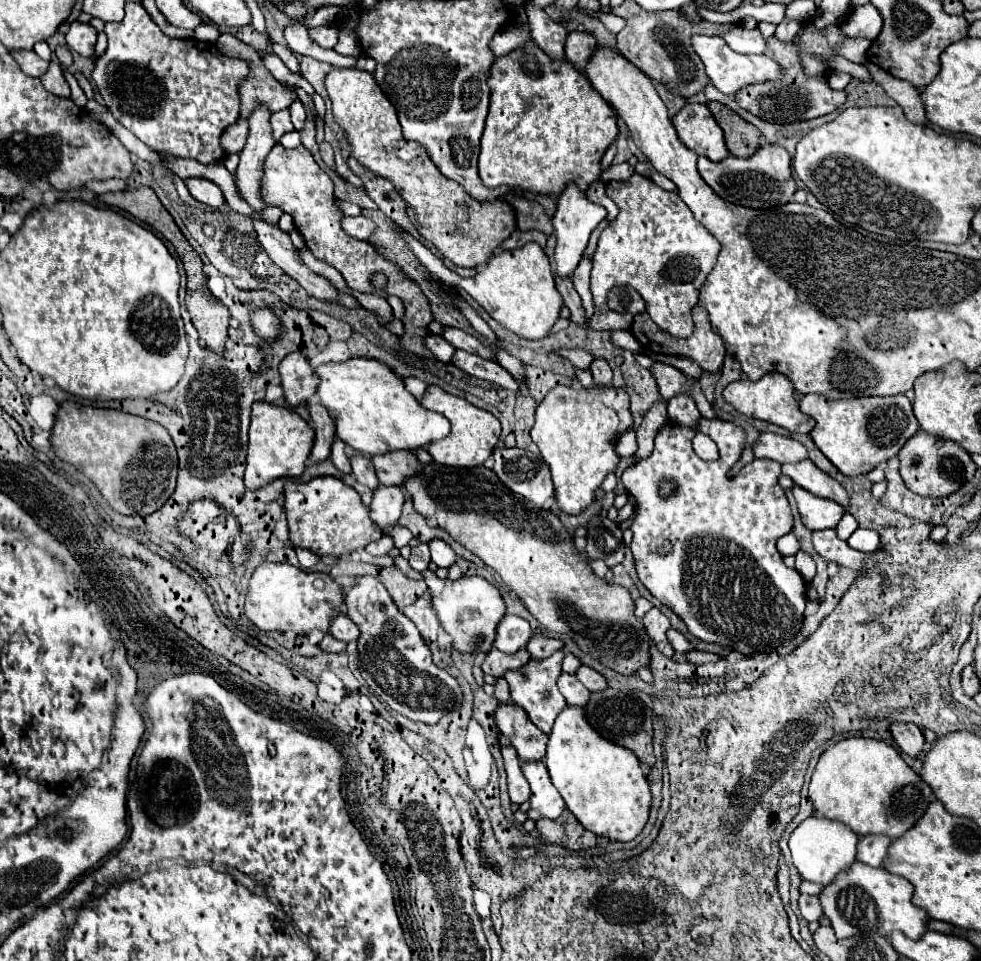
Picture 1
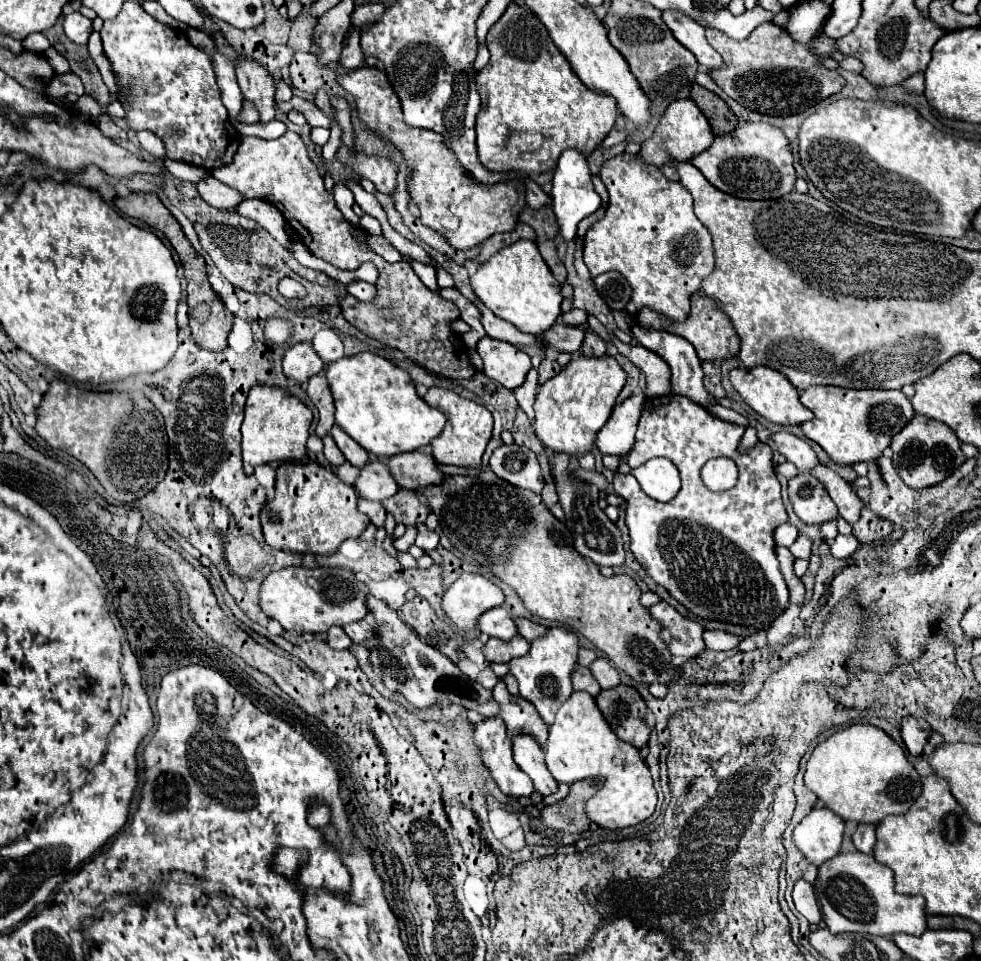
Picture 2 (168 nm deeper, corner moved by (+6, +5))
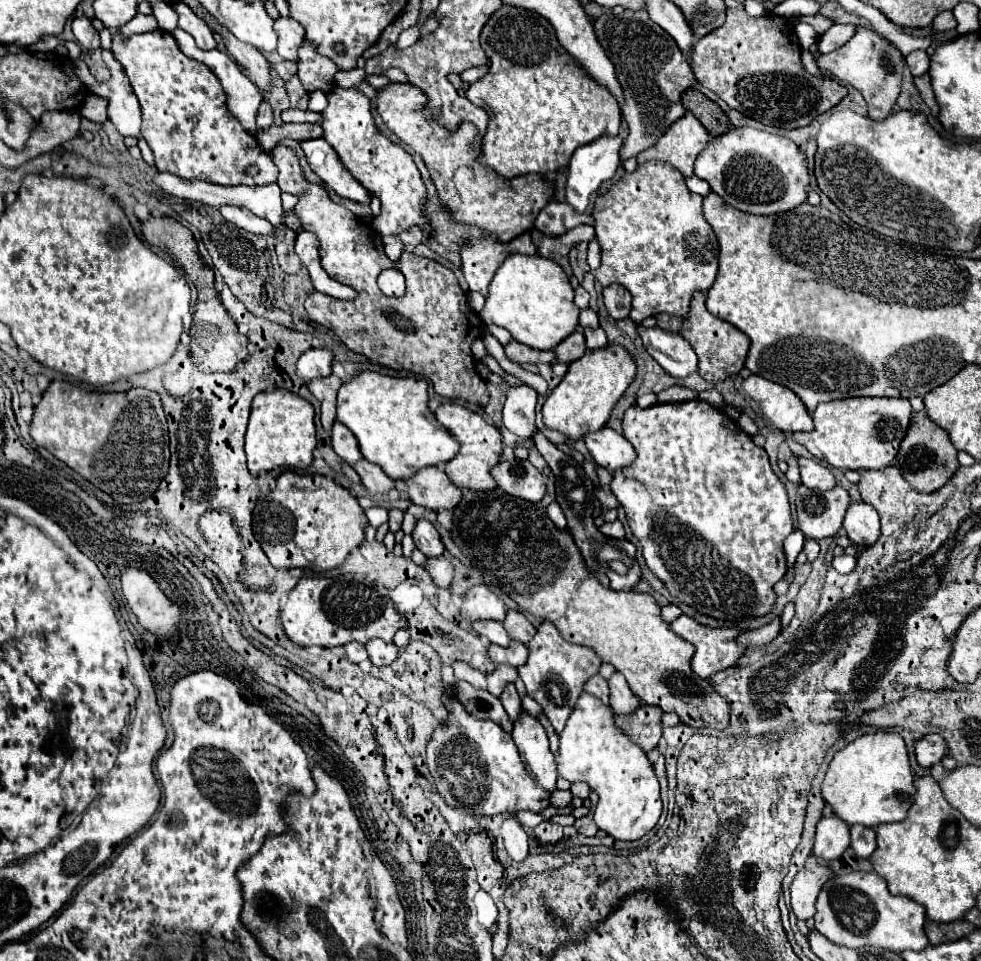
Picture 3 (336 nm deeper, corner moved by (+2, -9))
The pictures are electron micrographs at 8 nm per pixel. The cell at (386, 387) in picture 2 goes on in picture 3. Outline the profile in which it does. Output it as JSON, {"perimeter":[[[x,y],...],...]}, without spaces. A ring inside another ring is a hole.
{"perimeter":[[[364,370],[350,382],[344,382],[338,390],[338,422],[342,422],[358,440],[362,456],[378,464],[392,480],[404,480],[422,466],[438,466],[458,454],[458,440],[434,418],[428,410],[426,380],[416,378],[394,378],[374,370]]]}

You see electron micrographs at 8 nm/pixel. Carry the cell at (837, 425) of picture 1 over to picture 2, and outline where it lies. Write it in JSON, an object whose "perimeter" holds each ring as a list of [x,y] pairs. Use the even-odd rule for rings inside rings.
{"perimeter":[[[810,386],[800,396],[800,402],[814,412],[814,420],[804,422],[800,428],[806,438],[820,444],[826,454],[836,464],[856,464],[856,462],[870,462],[882,456],[884,448],[890,446],[894,434],[898,434],[914,416],[910,400],[900,390],[850,390],[840,386]]]}

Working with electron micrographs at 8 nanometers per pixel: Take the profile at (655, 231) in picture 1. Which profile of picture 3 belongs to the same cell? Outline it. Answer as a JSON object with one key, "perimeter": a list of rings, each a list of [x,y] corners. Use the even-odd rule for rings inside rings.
{"perimeter":[[[646,162],[646,164],[640,164],[634,172],[626,172],[606,194],[598,196],[596,200],[596,206],[592,210],[592,216],[596,220],[594,228],[596,228],[596,238],[598,238],[598,244],[600,244],[600,252],[602,252],[602,264],[600,268],[592,270],[596,282],[600,286],[610,286],[610,284],[622,284],[628,288],[628,292],[632,294],[632,308],[629,314],[630,319],[634,324],[640,324],[644,318],[648,316],[654,316],[654,314],[660,314],[660,312],[666,312],[666,314],[672,314],[676,318],[684,318],[688,312],[690,312],[690,300],[692,300],[692,294],[694,292],[708,292],[710,286],[714,284],[716,280],[716,270],[718,270],[718,242],[716,242],[716,236],[710,228],[710,224],[704,220],[702,216],[702,196],[698,194],[692,194],[686,184],[684,184],[684,176],[670,164],[664,164],[664,162]]]}

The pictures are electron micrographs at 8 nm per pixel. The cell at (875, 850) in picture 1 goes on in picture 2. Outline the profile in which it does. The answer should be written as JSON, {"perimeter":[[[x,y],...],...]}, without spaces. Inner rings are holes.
{"perimeter":[[[858,824],[856,832],[852,834],[854,846],[856,850],[864,852],[864,854],[872,854],[874,842],[876,842],[876,834],[874,834],[874,826],[872,824]]]}

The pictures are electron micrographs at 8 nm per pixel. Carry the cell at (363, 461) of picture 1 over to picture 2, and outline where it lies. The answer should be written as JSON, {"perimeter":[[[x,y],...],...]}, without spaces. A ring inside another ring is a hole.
{"perimeter":[[[334,424],[332,430],[330,430],[330,434],[332,434],[332,438],[334,438],[336,444],[338,444],[338,448],[342,450],[342,454],[346,456],[346,460],[348,460],[352,466],[362,468],[362,466],[366,464],[368,452],[366,452],[362,446],[358,446],[342,428],[338,428],[338,426]]]}

